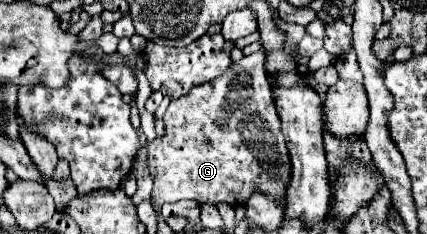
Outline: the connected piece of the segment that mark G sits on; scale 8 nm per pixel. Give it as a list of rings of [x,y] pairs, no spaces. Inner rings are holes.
[[[264,51],[252,53],[248,57],[242,57],[238,63],[232,63],[222,77],[194,87],[182,99],[174,99],[170,103],[170,107],[166,109],[164,119],[162,119],[164,125],[166,125],[164,137],[158,137],[152,143],[148,143],[148,169],[150,169],[152,179],[154,179],[154,191],[152,191],[152,197],[150,197],[152,205],[162,207],[164,203],[174,203],[174,201],[180,201],[180,199],[192,199],[196,203],[212,203],[212,205],[224,201],[224,203],[230,203],[230,205],[236,207],[236,205],[244,205],[246,199],[250,197],[250,193],[256,187],[262,189],[262,191],[266,191],[270,197],[284,197],[286,195],[286,183],[290,179],[290,157],[288,157],[288,149],[286,149],[286,143],[284,143],[284,137],[282,137],[282,131],[280,131],[280,119],[278,119],[278,111],[276,111],[276,105],[274,105],[272,87],[270,87],[264,63],[266,63]]]

